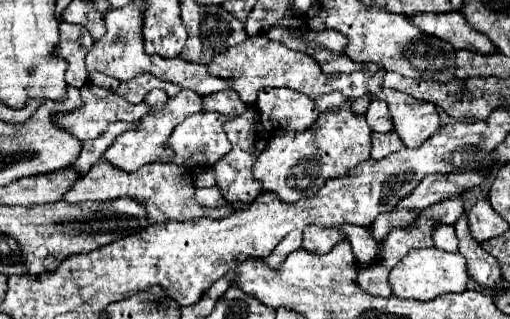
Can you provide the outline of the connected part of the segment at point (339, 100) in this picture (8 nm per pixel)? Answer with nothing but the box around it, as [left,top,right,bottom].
[314,92,348,112]

